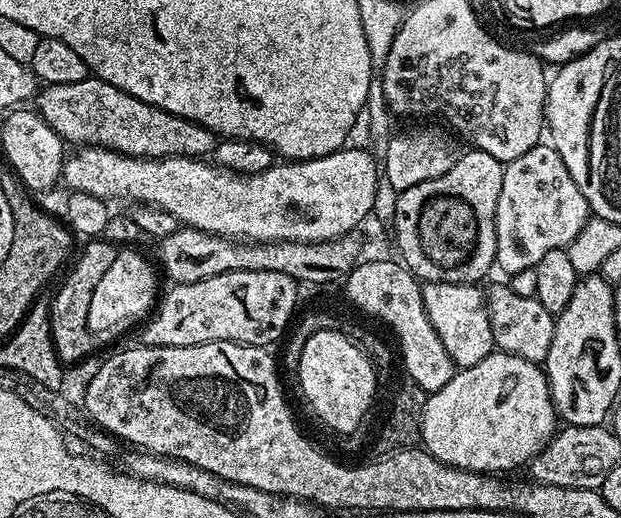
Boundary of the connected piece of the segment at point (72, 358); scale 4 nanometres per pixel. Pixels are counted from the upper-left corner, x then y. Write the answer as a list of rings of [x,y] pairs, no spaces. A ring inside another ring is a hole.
[[[91,237],[87,243],[74,256],[70,264],[71,272],[63,279],[63,284],[59,287],[59,292],[55,295],[55,300],[50,300],[51,308],[51,336],[53,337],[53,349],[57,353],[60,363],[70,365],[79,363],[93,348],[93,340],[87,332],[89,325],[89,304],[92,301],[93,293],[97,290],[97,284],[101,282],[101,276],[113,266],[113,261],[117,261],[117,253],[120,248],[114,243],[102,237]]]

